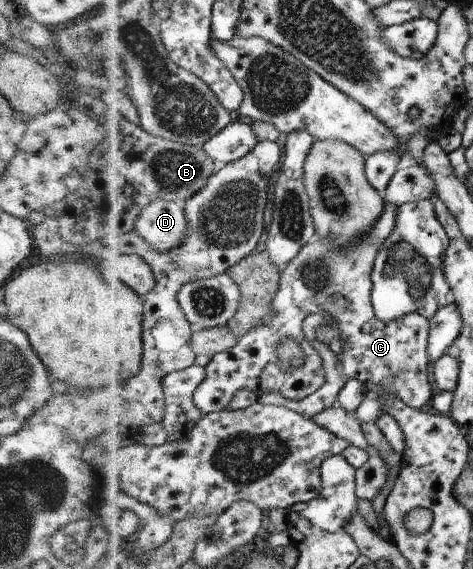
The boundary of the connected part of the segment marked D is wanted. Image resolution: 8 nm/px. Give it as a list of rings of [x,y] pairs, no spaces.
[[[157,200],[148,206],[136,223],[136,230],[155,251],[171,251],[183,247],[190,234],[185,206],[171,200]]]

